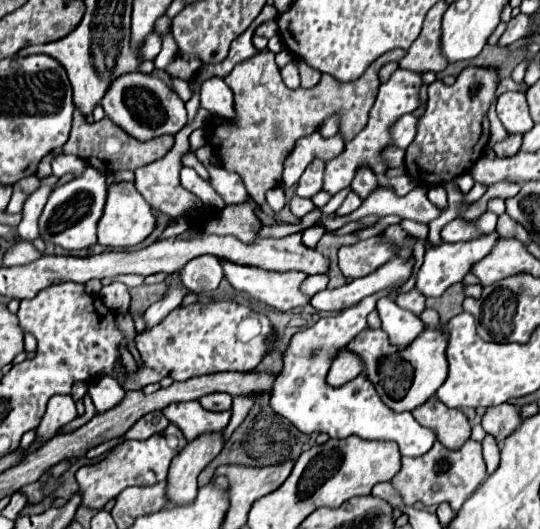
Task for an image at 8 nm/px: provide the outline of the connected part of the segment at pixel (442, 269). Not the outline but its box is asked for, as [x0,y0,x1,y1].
[415,233,499,297]

